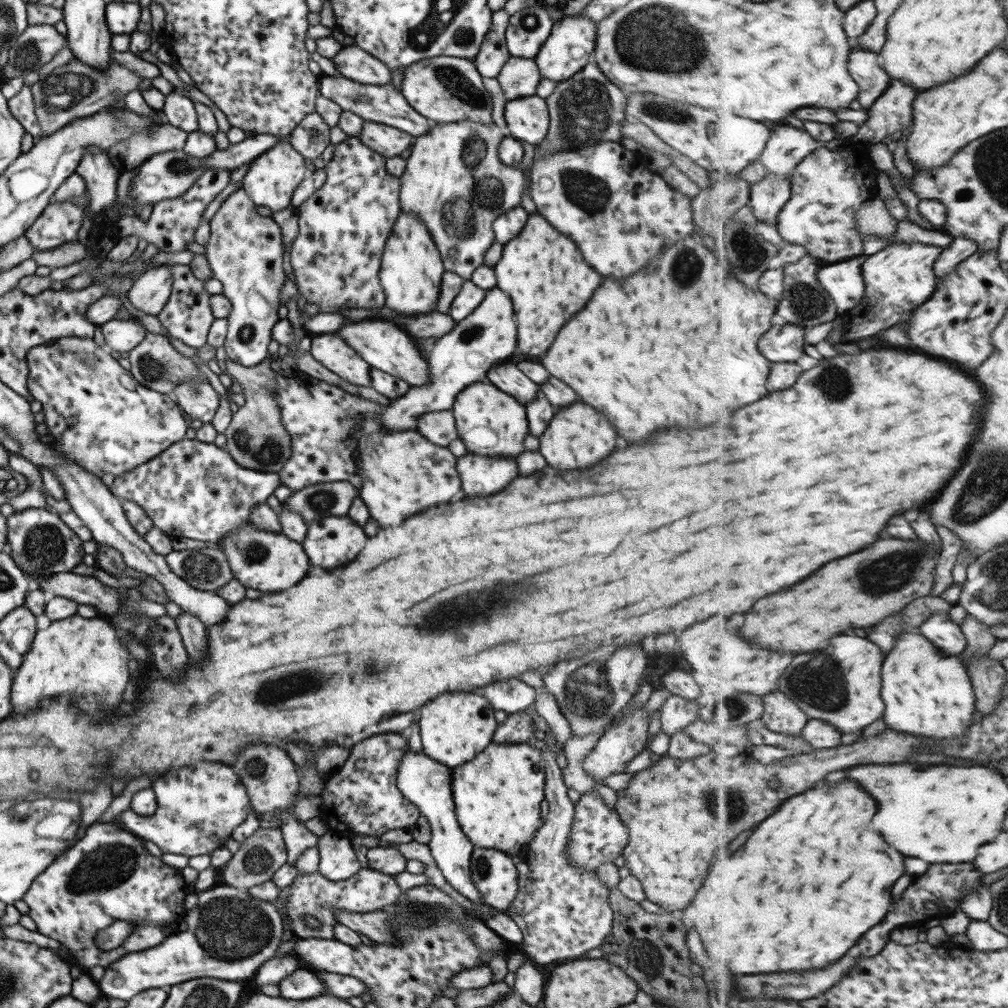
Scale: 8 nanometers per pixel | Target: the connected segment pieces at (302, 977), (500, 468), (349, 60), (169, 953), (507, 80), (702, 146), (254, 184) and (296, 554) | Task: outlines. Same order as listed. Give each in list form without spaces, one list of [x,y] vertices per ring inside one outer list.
[[[296,970],[294,974],[280,982],[280,992],[282,992],[280,996],[290,1000],[306,1000],[326,994],[326,986],[316,974],[308,970]]]
[[[467,453],[457,458],[456,468],[466,498],[496,494],[518,476],[516,458],[504,456],[478,456]]]
[[[356,45],[343,47],[334,58],[334,66],[342,76],[362,84],[388,84],[391,70],[377,57]]]
[[[216,885],[199,892],[196,907],[186,910],[182,920],[188,924],[186,930],[167,935],[158,946],[128,953],[112,962],[100,980],[100,988],[110,998],[130,1000],[142,990],[180,984],[193,978],[250,978],[284,942],[285,918],[274,902],[258,900],[244,889]]]
[[[514,56],[509,57],[497,76],[507,101],[536,94],[536,87],[541,78],[534,58]]]
[[[630,94],[624,106],[624,114],[644,122],[658,138],[688,156],[694,164],[710,174],[741,175],[761,158],[773,134],[770,126],[757,120],[728,114],[720,116],[714,109],[686,106],[682,102],[658,98],[654,94]]]
[[[280,137],[274,148],[266,150],[264,154],[255,158],[248,166],[241,189],[254,202],[256,206],[264,206],[272,211],[272,214],[285,210],[291,206],[294,191],[302,183],[310,172],[309,162],[290,144],[290,138]]]
[[[251,523],[226,534],[218,545],[226,553],[234,578],[246,588],[254,588],[260,592],[288,590],[296,586],[310,570],[310,561],[302,543],[290,540],[284,533],[258,530]]]

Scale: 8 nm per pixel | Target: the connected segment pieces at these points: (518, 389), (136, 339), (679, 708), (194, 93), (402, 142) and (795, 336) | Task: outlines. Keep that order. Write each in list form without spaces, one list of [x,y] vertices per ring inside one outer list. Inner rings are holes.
[[[504,361],[502,364],[492,366],[487,372],[488,382],[492,383],[498,390],[514,396],[520,404],[528,404],[536,400],[538,386],[522,376],[522,372],[514,363]]]
[[[110,320],[102,325],[102,332],[106,347],[116,352],[128,352],[138,346],[144,335],[146,328],[140,322],[129,320]]]
[[[672,694],[659,709],[662,732],[668,735],[681,731],[697,719],[698,702]]]
[[[188,86],[188,96],[195,102],[200,131],[214,136],[219,130],[228,132],[231,124],[225,113],[206,94],[196,87]]]
[[[372,121],[364,122],[358,137],[364,145],[386,158],[399,156],[415,140],[415,137],[402,130]]]
[[[778,321],[774,328],[762,337],[762,352],[773,362],[798,362],[806,354],[806,336],[804,326]]]

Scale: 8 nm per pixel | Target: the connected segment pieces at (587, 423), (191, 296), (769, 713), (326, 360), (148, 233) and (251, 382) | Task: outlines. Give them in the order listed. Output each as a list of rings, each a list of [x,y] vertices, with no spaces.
[[[576,402],[568,408],[562,408],[558,414],[554,413],[539,442],[540,454],[546,458],[548,466],[556,470],[584,470],[612,454],[616,446],[616,432],[610,424],[606,424],[602,414],[582,402]]]
[[[168,263],[172,270],[172,292],[170,293],[167,304],[157,315],[160,326],[164,328],[166,338],[169,340],[180,340],[192,348],[199,349],[207,343],[207,334],[215,321],[209,300],[211,294],[204,289],[204,283],[198,280],[192,273],[188,265]]]
[[[778,690],[763,697],[765,714],[763,720],[768,728],[800,739],[811,722],[809,714],[789,695]]]
[[[317,334],[312,337],[310,353],[328,370],[356,386],[371,386],[371,366],[358,356],[338,334]]]
[[[210,167],[185,194],[182,194],[181,198],[156,203],[146,223],[139,217],[122,217],[117,223],[111,225],[112,235],[116,235],[117,230],[118,240],[122,237],[136,236],[140,240],[154,244],[159,252],[186,251],[186,246],[195,240],[195,232],[202,224],[202,217],[207,206],[230,183],[231,174],[231,170],[217,170],[216,167]]]
[[[221,355],[223,370],[228,372],[234,380],[240,382],[245,396],[244,406],[237,407],[233,411],[230,425],[226,427],[226,444],[224,450],[244,468],[266,473],[279,473],[290,460],[290,448],[292,440],[282,424],[282,412],[276,402],[276,396],[272,396],[270,387],[276,390],[276,373],[270,368],[270,360],[264,360],[253,367],[238,364],[226,355]]]

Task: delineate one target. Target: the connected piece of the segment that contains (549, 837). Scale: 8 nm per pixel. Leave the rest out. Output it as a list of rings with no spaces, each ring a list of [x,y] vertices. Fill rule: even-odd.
[[[546,730],[546,750],[542,751],[542,758],[546,764],[546,779],[544,779],[544,795],[548,801],[549,810],[542,826],[536,831],[534,839],[526,846],[518,859],[514,859],[518,871],[518,894],[511,905],[504,910],[498,910],[487,905],[474,903],[460,894],[451,884],[448,884],[440,868],[438,868],[431,850],[427,844],[420,844],[416,840],[408,843],[390,844],[379,840],[379,837],[358,834],[350,836],[351,844],[361,846],[363,849],[372,847],[394,847],[408,860],[420,860],[426,865],[424,874],[429,884],[446,892],[462,908],[469,913],[477,915],[477,911],[492,917],[503,913],[516,922],[522,932],[522,951],[527,960],[538,965],[550,964],[556,960],[573,960],[582,958],[585,952],[592,948],[599,948],[604,943],[604,937],[611,932],[614,922],[614,912],[609,904],[608,887],[600,881],[597,871],[580,869],[568,863],[568,840],[570,830],[574,824],[575,803],[567,796],[568,788],[562,778],[562,769],[558,767],[556,756],[562,752],[563,746],[556,743],[551,730]],[[553,750],[553,751],[548,751]]]

